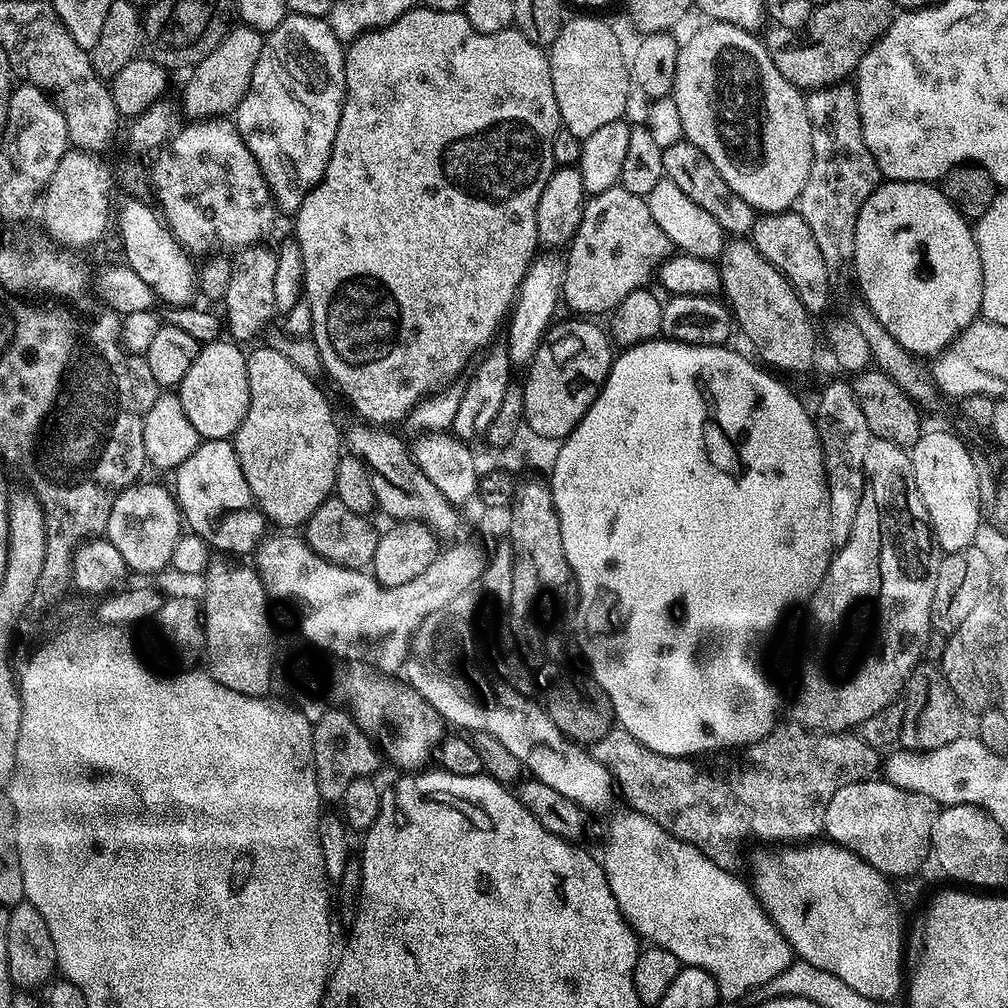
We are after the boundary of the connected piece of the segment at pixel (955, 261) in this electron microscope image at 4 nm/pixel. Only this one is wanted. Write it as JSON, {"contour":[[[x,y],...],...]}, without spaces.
{"contour":[[[890,180],[882,182],[866,198],[862,210],[858,214],[858,226],[854,234],[854,254],[852,255],[852,264],[856,268],[856,280],[860,283],[859,295],[874,310],[874,318],[890,330],[890,334],[906,351],[915,354],[917,357],[931,357],[933,354],[939,354],[956,339],[956,335],[966,326],[970,326],[980,316],[980,303],[982,302],[982,258],[978,254],[976,245],[976,233],[973,225],[965,220],[963,214],[956,209],[947,198],[943,191],[935,183],[925,182],[923,180]]]}

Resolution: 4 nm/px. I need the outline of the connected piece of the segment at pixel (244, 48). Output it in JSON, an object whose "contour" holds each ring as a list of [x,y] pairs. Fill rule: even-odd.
{"contour":[[[233,26],[228,29],[224,40],[202,62],[191,69],[188,85],[184,88],[184,112],[193,121],[224,118],[235,113],[250,86],[258,54],[262,54],[265,37],[247,26]],[[240,27],[240,28],[239,28]]]}

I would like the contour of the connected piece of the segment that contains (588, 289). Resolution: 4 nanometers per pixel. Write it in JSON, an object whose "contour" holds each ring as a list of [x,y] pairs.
{"contour":[[[622,187],[602,190],[595,193],[585,203],[582,222],[574,234],[571,244],[567,245],[566,259],[564,260],[564,290],[563,303],[573,308],[573,313],[584,318],[600,318],[603,314],[611,313],[613,308],[626,298],[636,288],[645,287],[648,279],[657,275],[658,269],[670,255],[670,245],[666,234],[658,230],[658,222],[650,214],[650,206],[645,197],[630,194],[630,190]]]}

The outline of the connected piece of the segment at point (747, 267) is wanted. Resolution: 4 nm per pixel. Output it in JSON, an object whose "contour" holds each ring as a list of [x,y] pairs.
{"contour":[[[732,238],[725,243],[718,258],[718,267],[720,269],[721,291],[723,295],[726,294],[729,300],[727,303],[734,313],[737,325],[739,322],[745,336],[770,364],[768,366],[788,372],[806,371],[814,360],[818,334],[817,331],[816,334],[814,332],[811,313],[805,310],[805,306],[797,298],[797,292],[790,286],[789,280],[746,238]]]}

